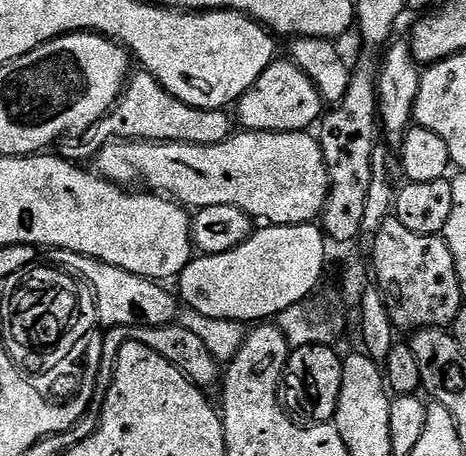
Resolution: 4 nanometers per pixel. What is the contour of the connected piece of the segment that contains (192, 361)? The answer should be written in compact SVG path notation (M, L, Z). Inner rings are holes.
M182 324L170 326L113 326L105 334L108 335L102 338L101 366L97 376L95 391L97 395L103 396L107 394L116 371L118 352L122 348L122 344L127 342L141 342L150 348L154 348L154 352L158 352L158 356L162 356L175 364L195 386L209 388L208 386L214 385L215 382L217 385L221 381L221 363L217 362L216 357L208 351L206 344L202 344L201 338L194 336L194 332L190 332L190 328L186 328Z

